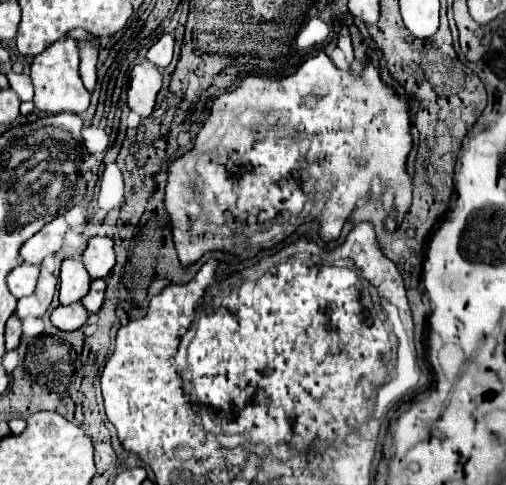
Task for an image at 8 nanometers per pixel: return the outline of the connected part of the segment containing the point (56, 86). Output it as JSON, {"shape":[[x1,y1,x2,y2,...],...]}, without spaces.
{"shape":[[59,39,51,47,47,47,43,53,33,57,31,63,31,79,35,85,35,97,33,103,39,111,45,113,83,113,89,107,91,93,83,87,83,81,79,77,79,49,75,39]]}

